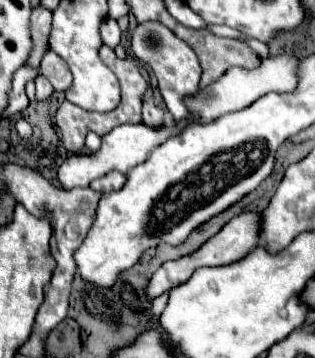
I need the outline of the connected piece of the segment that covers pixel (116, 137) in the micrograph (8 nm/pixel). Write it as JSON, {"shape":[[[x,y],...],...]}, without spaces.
{"shape":[[[179,122],[179,124],[173,124],[171,128],[163,126],[159,130],[151,130],[147,128],[145,124],[125,124],[125,126],[117,126],[115,130],[111,130],[109,134],[103,136],[103,144],[101,144],[101,150],[95,152],[95,154],[71,154],[65,158],[65,162],[59,166],[59,182],[65,190],[71,190],[75,186],[83,186],[87,188],[89,182],[93,182],[95,178],[101,178],[105,176],[107,172],[111,170],[119,170],[119,172],[129,172],[133,166],[145,162],[145,158],[149,156],[149,152],[159,146],[161,142],[165,142],[165,138],[169,134],[177,134],[183,126],[187,126],[189,122]]]}

